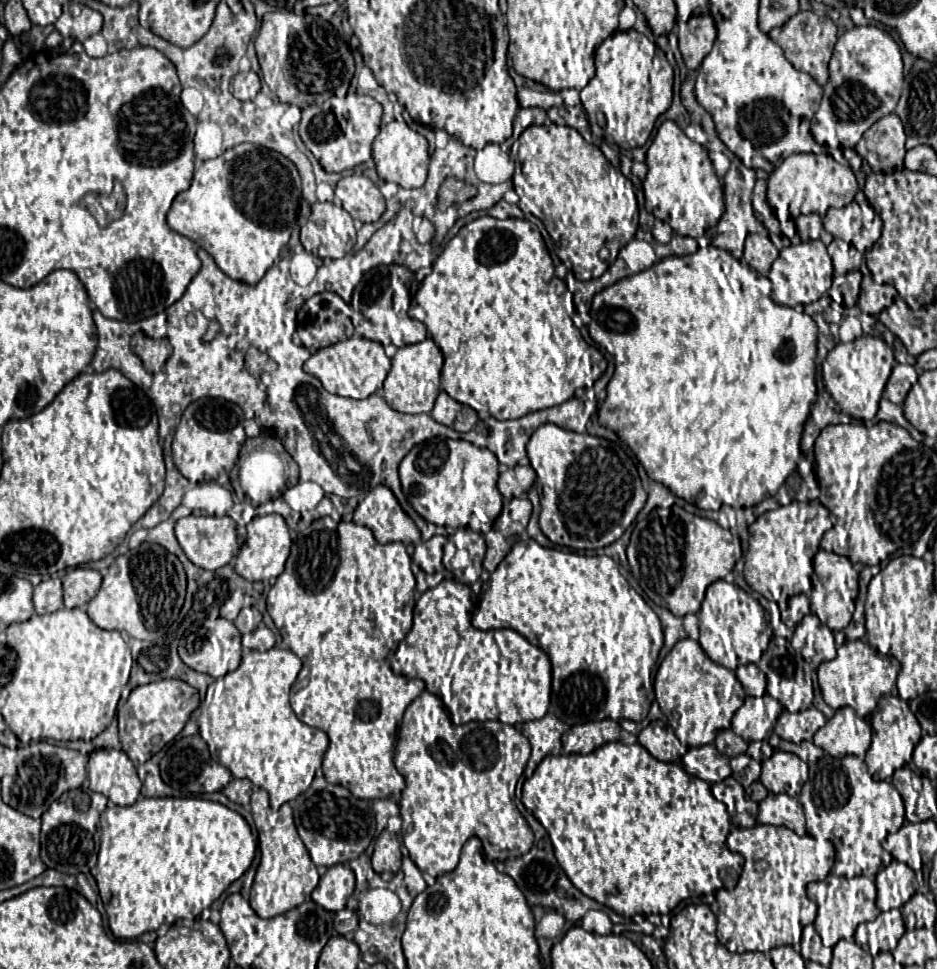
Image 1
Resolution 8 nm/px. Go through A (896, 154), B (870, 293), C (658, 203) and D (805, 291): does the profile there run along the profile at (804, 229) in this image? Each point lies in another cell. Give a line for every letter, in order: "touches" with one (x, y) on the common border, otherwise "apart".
A: apart
B: apart
C: apart
D: touches (816, 239)

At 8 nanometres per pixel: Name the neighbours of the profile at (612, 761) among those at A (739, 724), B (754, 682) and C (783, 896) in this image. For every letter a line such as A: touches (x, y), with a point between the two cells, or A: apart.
A: apart
B: apart
C: touches (742, 866)

